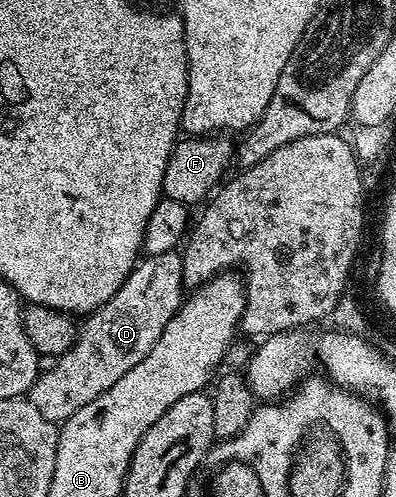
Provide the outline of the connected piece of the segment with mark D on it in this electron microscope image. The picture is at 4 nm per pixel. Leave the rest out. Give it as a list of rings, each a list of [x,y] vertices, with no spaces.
[[[174,250],[142,258],[127,275],[121,289],[105,305],[86,316],[74,345],[52,362],[51,370],[40,372],[27,398],[51,423],[57,425],[67,420],[148,355],[184,298],[180,252]]]

